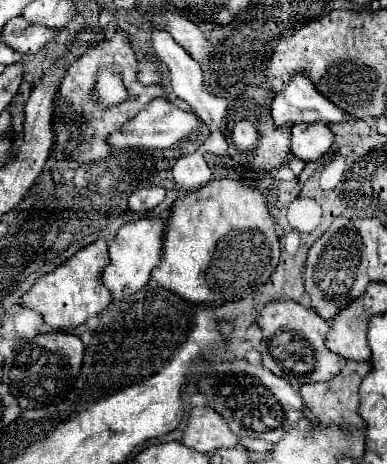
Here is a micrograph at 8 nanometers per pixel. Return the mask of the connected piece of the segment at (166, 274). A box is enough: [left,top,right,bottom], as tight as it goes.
[152,179,280,303]

